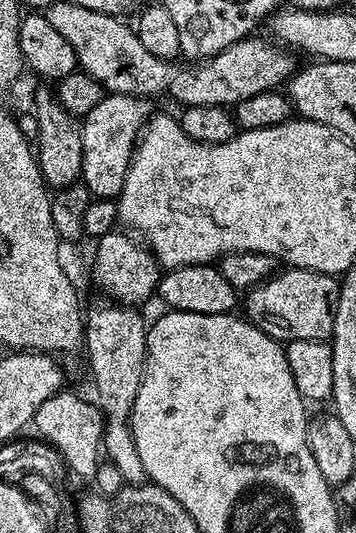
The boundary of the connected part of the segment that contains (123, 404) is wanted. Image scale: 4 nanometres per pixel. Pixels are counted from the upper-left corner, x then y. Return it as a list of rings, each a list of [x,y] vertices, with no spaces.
[[[119,303],[96,305],[87,310],[84,323],[84,345],[88,349],[88,369],[96,388],[95,404],[103,414],[102,453],[117,467],[125,485],[149,484],[146,467],[134,447],[132,438],[132,408],[138,399],[138,387],[144,378],[144,360],[148,357],[148,325],[137,310]]]

